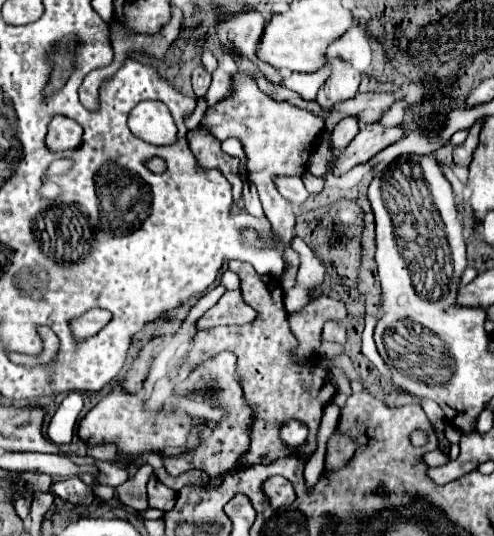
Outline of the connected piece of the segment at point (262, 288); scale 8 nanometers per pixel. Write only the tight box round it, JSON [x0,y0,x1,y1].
[192,260,336,463]

